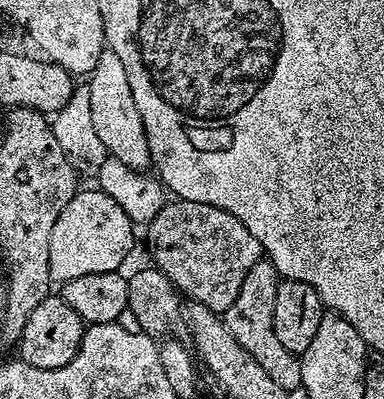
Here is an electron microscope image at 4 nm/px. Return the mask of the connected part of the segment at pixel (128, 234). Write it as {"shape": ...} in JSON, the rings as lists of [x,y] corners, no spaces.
{"shape":[[[99,189],[93,191],[77,190],[76,195],[62,209],[58,221],[54,221],[54,233],[50,233],[50,277],[53,284],[63,285],[66,281],[74,281],[74,277],[86,277],[86,273],[110,273],[123,268],[124,258],[132,251],[132,242],[135,241],[134,224],[130,217],[113,197]]]}

